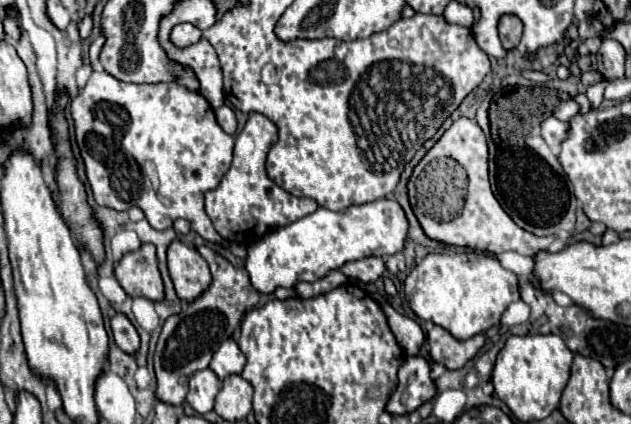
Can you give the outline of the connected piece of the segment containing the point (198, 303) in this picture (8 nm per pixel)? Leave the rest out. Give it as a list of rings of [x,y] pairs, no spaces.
[[[198,247],[198,253],[210,265],[212,283],[200,297],[188,303],[186,311],[166,319],[166,323],[162,325],[158,345],[156,345],[156,353],[154,353],[154,371],[158,379],[156,395],[158,399],[172,405],[184,403],[190,377],[198,369],[206,369],[212,355],[220,347],[220,343],[234,333],[234,327],[240,323],[246,309],[250,307],[248,297],[260,295],[258,291],[252,289],[246,269],[236,269],[228,259],[224,259],[220,253],[216,253],[210,247]]]

